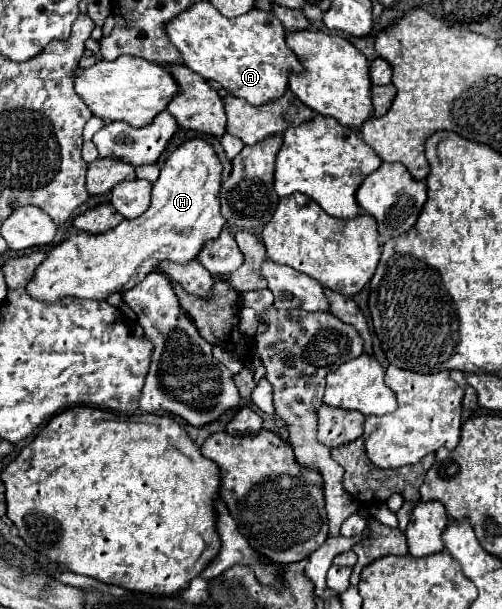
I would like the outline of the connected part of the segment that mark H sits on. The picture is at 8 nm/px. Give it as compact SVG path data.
M195 137L185 141L165 161L151 191L151 205L141 217L127 219L101 235L71 235L53 247L37 267L35 279L27 285L29 295L39 301L59 301L69 295L79 299L107 299L111 293L139 285L149 273L159 269L161 261L185 265L197 259L203 245L217 239L225 225L219 211L221 171L221 161L205 139Z

